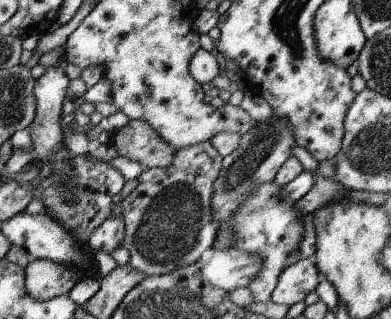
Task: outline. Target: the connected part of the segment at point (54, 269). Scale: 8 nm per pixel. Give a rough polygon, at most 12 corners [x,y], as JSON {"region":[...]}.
{"region":[[33,259],[26,294],[42,302],[67,294],[80,279],[74,267]]}

